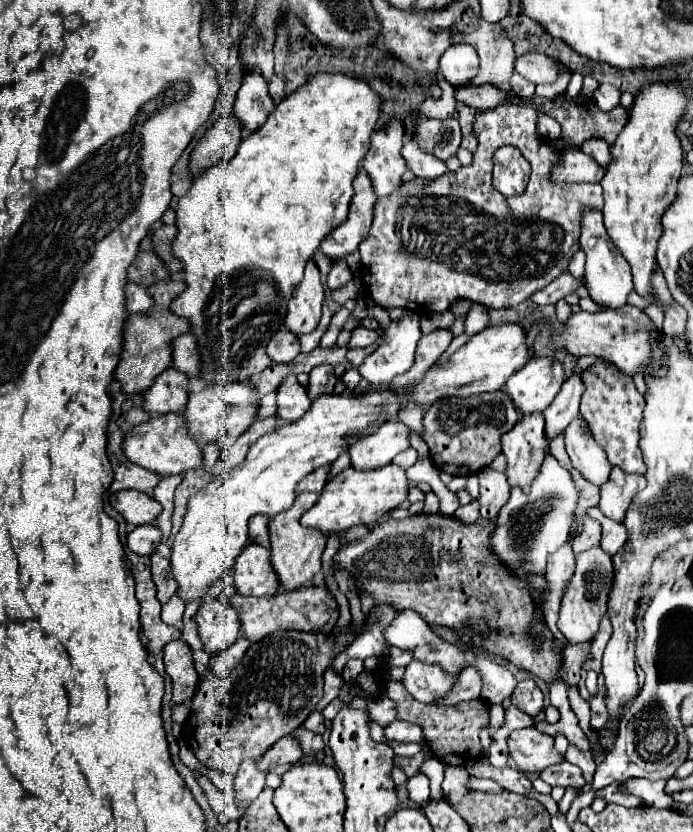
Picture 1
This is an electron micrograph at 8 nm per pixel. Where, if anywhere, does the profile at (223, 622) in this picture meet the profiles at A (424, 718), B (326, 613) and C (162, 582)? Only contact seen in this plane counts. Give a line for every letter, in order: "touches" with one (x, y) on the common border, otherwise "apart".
A: apart
B: touches (235, 610)
C: apart

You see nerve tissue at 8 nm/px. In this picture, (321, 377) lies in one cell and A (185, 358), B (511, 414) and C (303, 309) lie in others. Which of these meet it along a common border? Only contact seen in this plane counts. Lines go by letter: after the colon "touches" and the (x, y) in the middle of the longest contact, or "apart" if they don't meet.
A: apart
B: apart
C: apart

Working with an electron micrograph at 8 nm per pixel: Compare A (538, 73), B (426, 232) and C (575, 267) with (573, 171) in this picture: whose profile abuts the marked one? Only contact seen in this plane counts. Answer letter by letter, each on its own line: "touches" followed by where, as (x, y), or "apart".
A: apart
B: touches (564, 183)
C: apart

